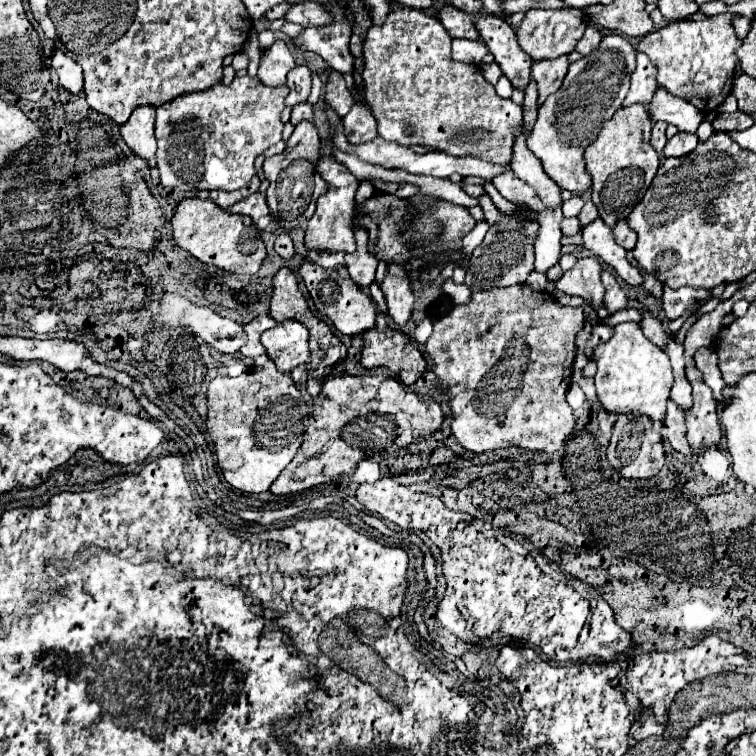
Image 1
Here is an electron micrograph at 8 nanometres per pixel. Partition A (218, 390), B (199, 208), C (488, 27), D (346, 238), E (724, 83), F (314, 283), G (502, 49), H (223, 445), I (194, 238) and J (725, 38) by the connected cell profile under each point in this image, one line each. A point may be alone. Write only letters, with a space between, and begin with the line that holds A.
A H
B I
C G
D
E J
F

